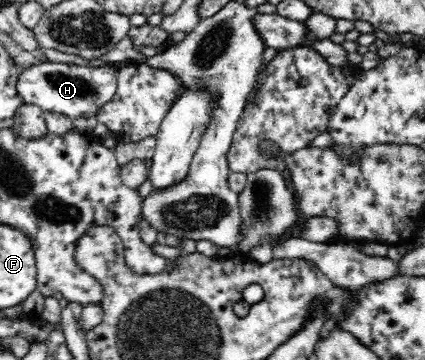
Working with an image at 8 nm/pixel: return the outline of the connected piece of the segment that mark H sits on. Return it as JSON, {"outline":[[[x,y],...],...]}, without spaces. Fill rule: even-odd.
{"outline":[[[39,61],[32,66],[21,69],[18,79],[16,81],[16,92],[26,104],[34,104],[39,106],[43,111],[61,112],[70,118],[70,120],[76,120],[80,116],[92,116],[96,115],[98,108],[106,102],[112,100],[112,96],[117,90],[117,75],[118,67],[114,65],[98,66],[98,68],[92,68],[92,66],[70,66],[70,64],[60,64],[60,62]]]}

